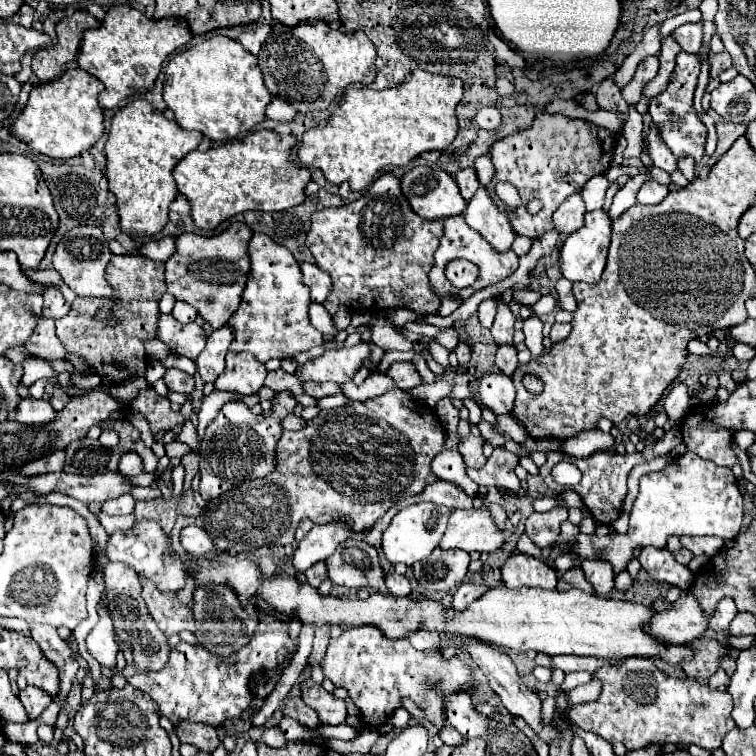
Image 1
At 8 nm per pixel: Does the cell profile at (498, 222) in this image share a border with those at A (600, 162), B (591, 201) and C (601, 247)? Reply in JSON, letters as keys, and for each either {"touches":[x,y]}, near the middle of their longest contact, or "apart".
{"A":{"touches":[493,201]},"B":"apart","C":"apart"}

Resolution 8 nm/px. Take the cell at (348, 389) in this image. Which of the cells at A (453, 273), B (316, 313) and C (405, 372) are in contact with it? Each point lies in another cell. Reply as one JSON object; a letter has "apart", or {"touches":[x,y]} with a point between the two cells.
{"A":"apart","B":"apart","C":{"touches":[391,378]}}

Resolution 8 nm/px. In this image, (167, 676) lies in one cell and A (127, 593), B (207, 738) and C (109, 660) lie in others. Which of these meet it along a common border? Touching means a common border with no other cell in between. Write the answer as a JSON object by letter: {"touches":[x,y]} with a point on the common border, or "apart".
{"A":{"touches":[154,670]},"B":{"touches":[196,721]},"C":"apart"}

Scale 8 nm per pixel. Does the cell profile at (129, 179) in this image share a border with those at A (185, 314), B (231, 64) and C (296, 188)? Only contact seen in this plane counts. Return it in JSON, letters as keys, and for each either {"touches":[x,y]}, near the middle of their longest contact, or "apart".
{"A":"apart","B":{"touches":[188,129]},"C":{"touches":[174,168]}}

